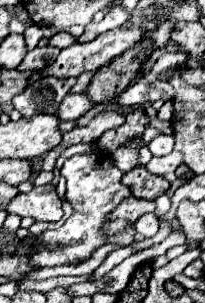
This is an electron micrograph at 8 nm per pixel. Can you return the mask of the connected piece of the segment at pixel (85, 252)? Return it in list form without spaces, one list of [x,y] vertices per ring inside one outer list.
[[[88,152],[88,154],[76,154],[62,166],[62,176],[68,180],[66,184],[66,198],[74,206],[74,214],[56,230],[46,230],[38,238],[26,238],[34,240],[38,244],[54,244],[52,250],[38,248],[34,252],[34,266],[56,266],[56,264],[76,264],[88,260],[94,250],[106,242],[114,244],[130,244],[134,242],[134,226],[126,228],[122,236],[102,236],[100,228],[106,222],[106,216],[126,198],[130,196],[130,188],[122,184],[122,172],[114,166],[112,158],[104,152]]]

